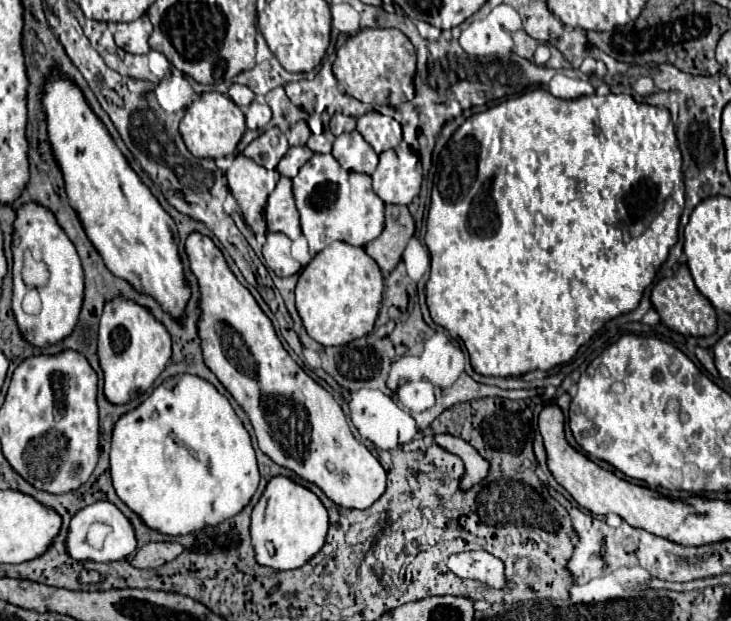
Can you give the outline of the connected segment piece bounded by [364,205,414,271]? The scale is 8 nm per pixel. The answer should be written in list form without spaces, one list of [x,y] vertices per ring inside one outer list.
[[[386,205],[386,227],[380,237],[370,241],[364,249],[378,263],[380,269],[392,271],[404,253],[408,239],[414,235],[414,219],[408,207]]]

